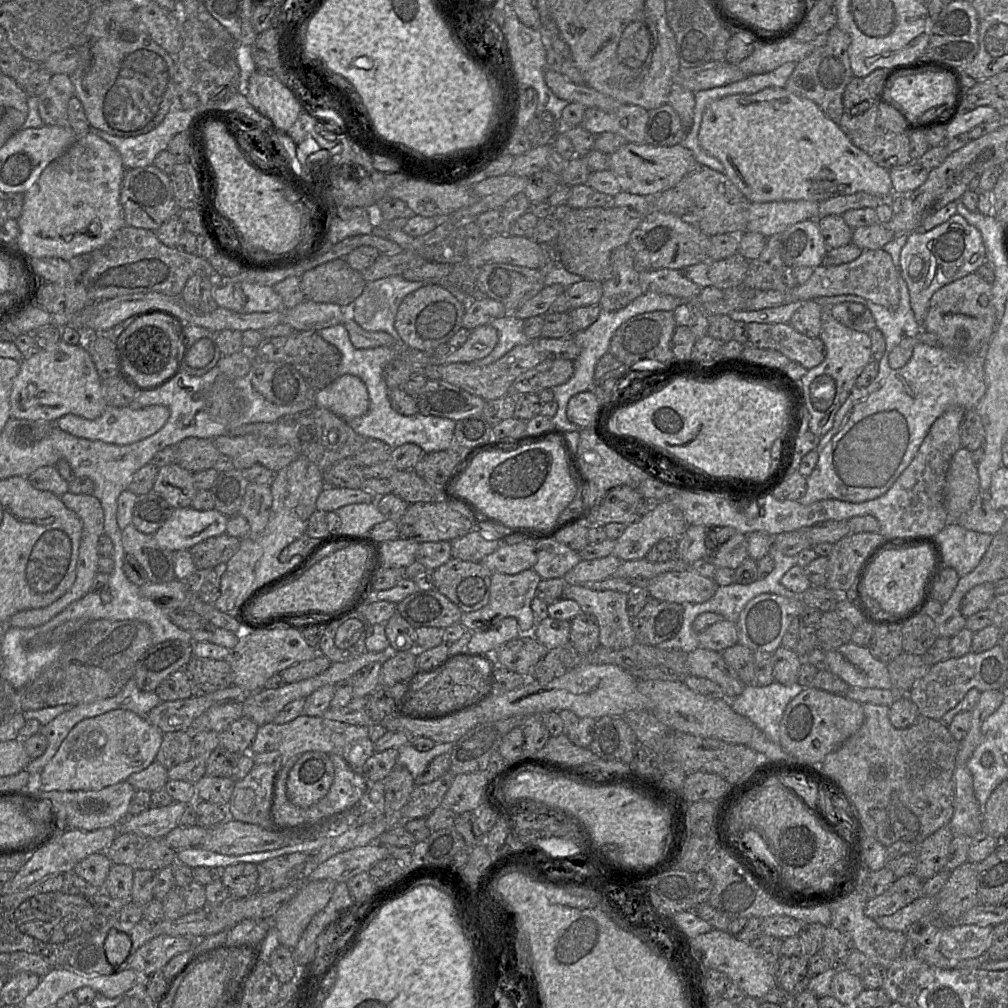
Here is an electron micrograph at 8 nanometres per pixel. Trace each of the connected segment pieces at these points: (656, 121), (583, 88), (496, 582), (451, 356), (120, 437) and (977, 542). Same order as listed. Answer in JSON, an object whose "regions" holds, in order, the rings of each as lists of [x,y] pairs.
{"regions":[[[[669,103],[648,111],[645,143],[653,146],[674,146],[681,144],[685,135],[686,128]]],[[[547,69],[545,71],[545,82],[558,98],[569,103],[579,103],[585,108],[612,111],[622,105],[614,98],[602,94],[586,84],[571,82],[560,71]]],[[[527,569],[517,574],[492,573],[489,602],[477,611],[463,613],[460,623],[470,633],[484,632],[506,617],[518,621],[521,634],[533,632],[537,619],[531,608],[531,602],[536,597],[536,590],[541,577],[533,569]]],[[[490,324],[471,330],[466,342],[452,349],[445,357],[445,363],[473,362],[488,356],[498,343],[498,332]]],[[[108,405],[96,419],[89,420],[74,414],[67,414],[59,418],[55,422],[55,426],[78,438],[115,445],[127,445],[156,433],[166,424],[169,417],[169,409],[162,405],[151,405],[142,408],[131,406],[113,407]]],[[[951,521],[938,535],[934,536],[941,546],[945,566],[953,568],[960,578],[978,566],[994,537],[992,534],[965,529],[957,522]]]]}

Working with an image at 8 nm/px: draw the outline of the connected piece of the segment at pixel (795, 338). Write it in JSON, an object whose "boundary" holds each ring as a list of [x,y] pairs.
{"boundary":[[[789,323],[746,324],[751,346],[776,350],[807,370],[818,366],[825,358],[825,345],[819,337],[807,337]]]}

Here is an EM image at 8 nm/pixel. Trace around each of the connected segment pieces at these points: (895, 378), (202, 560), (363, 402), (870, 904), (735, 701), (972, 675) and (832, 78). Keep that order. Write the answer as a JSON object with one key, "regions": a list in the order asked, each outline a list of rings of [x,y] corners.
{"regions":[[[[899,277],[899,289],[900,289],[900,299],[899,304],[896,309],[888,309],[884,306],[875,304],[870,300],[862,298],[857,295],[839,295],[839,296],[827,296],[821,297],[818,299],[812,299],[821,304],[825,309],[830,308],[832,305],[841,303],[841,302],[857,302],[864,306],[866,306],[870,312],[872,313],[876,327],[882,332],[885,337],[886,348],[885,353],[881,360],[879,361],[879,372],[876,376],[875,380],[865,388],[857,388],[855,387],[851,394],[848,396],[846,401],[842,404],[842,406],[837,411],[834,424],[832,428],[823,436],[816,448],[818,452],[818,462],[813,469],[812,473],[806,477],[806,493],[803,497],[797,500],[802,505],[810,505],[815,502],[827,499],[836,499],[840,501],[853,502],[853,503],[861,503],[869,500],[876,499],[883,494],[885,494],[896,482],[899,476],[904,472],[904,470],[910,465],[914,457],[916,456],[922,442],[924,441],[926,435],[928,434],[933,423],[948,409],[952,407],[961,407],[965,410],[975,409],[980,400],[983,398],[986,392],[986,383],[985,383],[985,374],[984,374],[984,356],[982,353],[976,353],[971,356],[962,356],[950,351],[942,346],[929,346],[927,344],[918,344],[914,347],[912,356],[910,360],[899,369],[892,369],[889,365],[889,355],[891,351],[900,343],[900,341],[904,337],[915,336],[922,329],[922,324],[918,323],[915,319],[914,312],[910,305],[910,295],[907,283],[901,277]]],[[[222,534],[194,545],[189,551],[196,569],[206,569],[226,563],[238,550],[240,543],[240,538]]],[[[341,375],[329,386],[314,393],[314,404],[344,420],[351,420],[363,416],[368,411],[368,390],[359,377]]],[[[914,873],[897,878],[881,895],[868,899],[864,913],[869,918],[889,916],[922,896],[925,880]]],[[[773,681],[767,686],[755,683],[746,684],[742,693],[730,700],[731,708],[739,715],[750,720],[765,736],[774,743],[780,743],[780,722],[788,703],[803,689],[798,682],[783,685]]],[[[997,644],[981,653],[969,652],[960,658],[950,657],[933,665],[910,689],[907,696],[916,705],[920,717],[941,720],[971,689],[977,689],[981,693],[988,690],[1003,690],[1006,686],[1007,662],[1001,646]]],[[[834,26],[827,33],[826,44],[817,47],[797,63],[785,85],[785,89],[789,92],[816,103],[830,119],[837,123],[844,113],[844,90],[854,76],[849,60],[849,45],[849,35],[838,26]]]]}

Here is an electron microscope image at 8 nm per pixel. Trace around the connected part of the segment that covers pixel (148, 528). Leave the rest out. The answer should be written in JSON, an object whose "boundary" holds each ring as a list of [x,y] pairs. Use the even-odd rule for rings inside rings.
{"boundary":[[[151,491],[137,496],[131,524],[141,533],[153,535],[170,518],[173,511],[163,498]]]}

